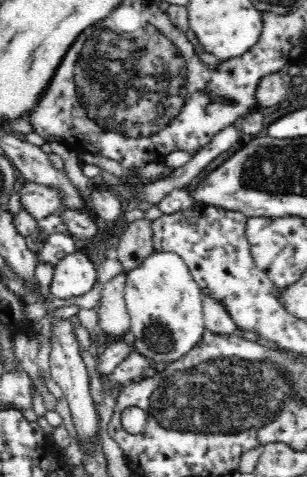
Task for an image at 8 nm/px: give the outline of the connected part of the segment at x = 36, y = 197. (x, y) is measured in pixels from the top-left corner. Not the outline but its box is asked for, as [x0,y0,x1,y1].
[20,183,64,220]

